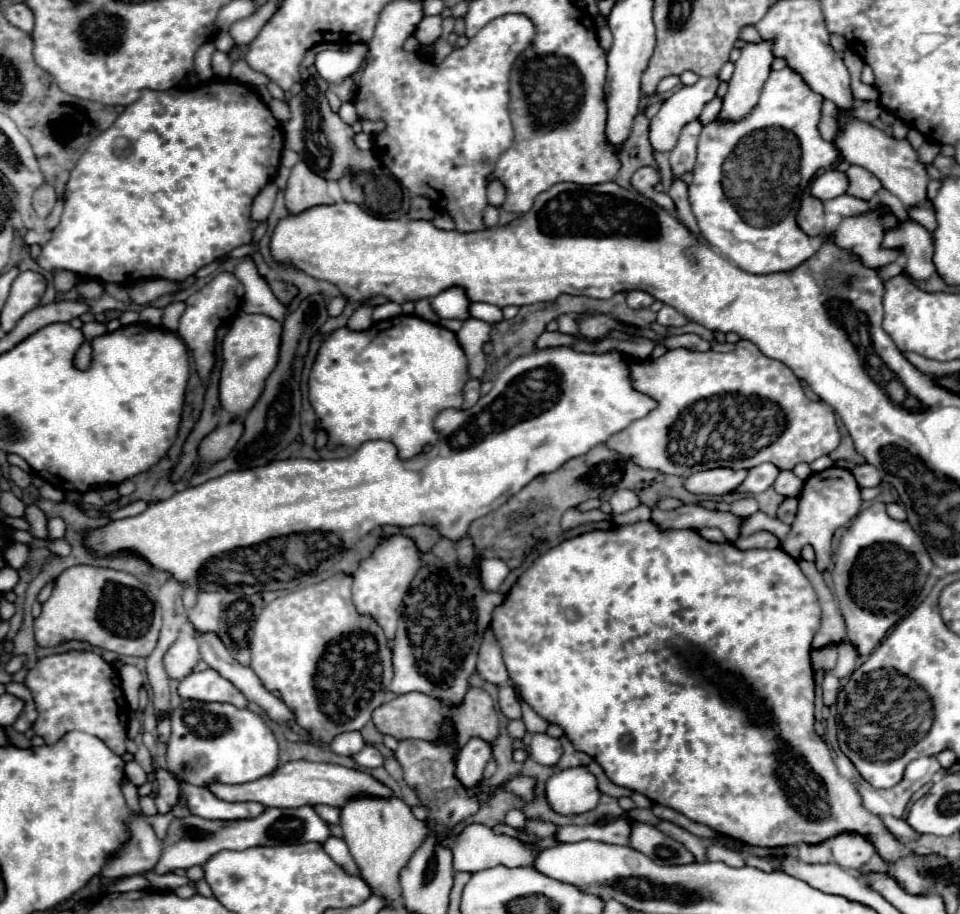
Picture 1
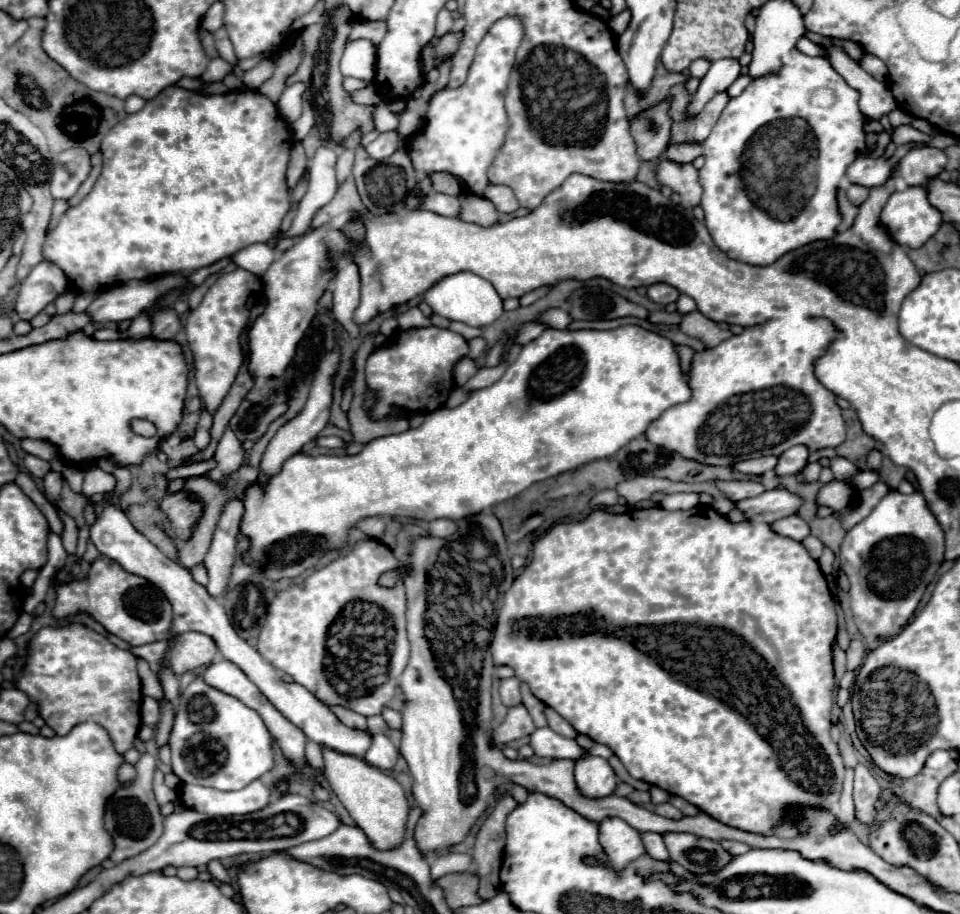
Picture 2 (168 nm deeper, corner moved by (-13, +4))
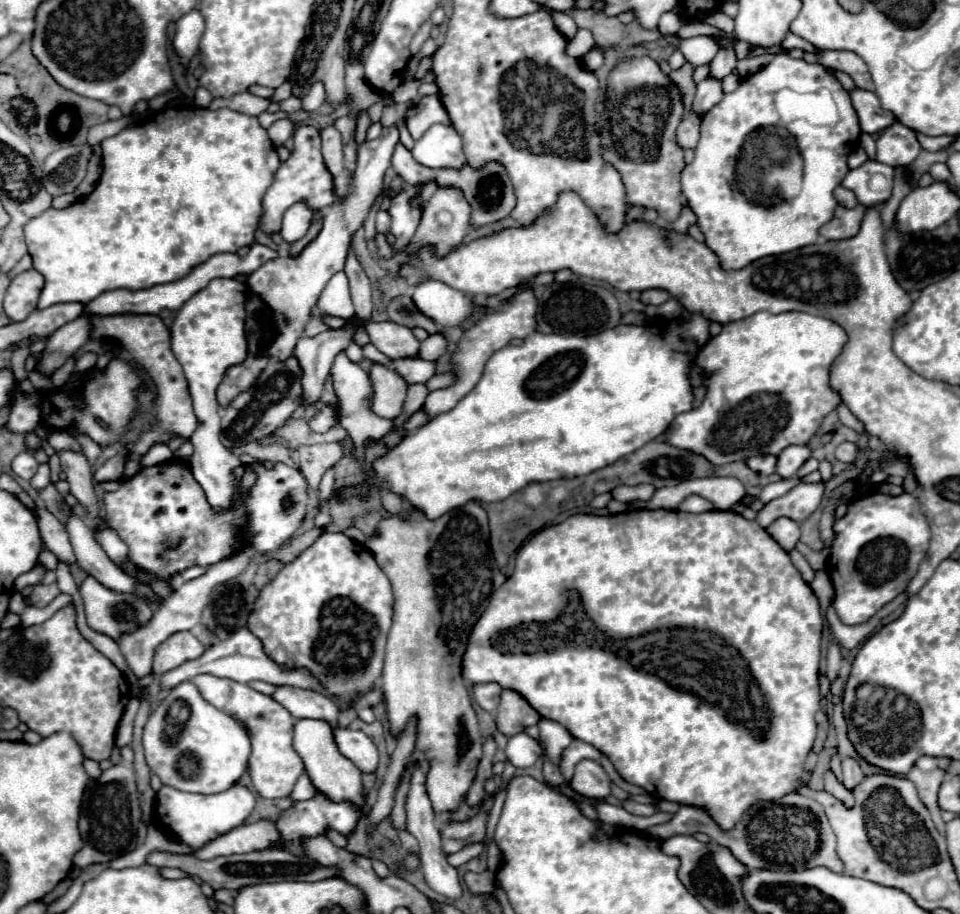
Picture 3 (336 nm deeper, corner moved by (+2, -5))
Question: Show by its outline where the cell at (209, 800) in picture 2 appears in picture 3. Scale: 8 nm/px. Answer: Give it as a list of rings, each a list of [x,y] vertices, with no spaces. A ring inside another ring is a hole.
[[[239,783],[233,785],[229,791],[217,795],[185,793],[163,785],[163,789],[157,793],[155,815],[159,823],[171,829],[181,841],[189,843],[191,847],[201,847],[201,843],[207,843],[209,839],[213,839],[213,835],[223,835],[225,831],[231,831],[233,827],[241,825],[253,811],[253,807],[255,807],[255,795]]]

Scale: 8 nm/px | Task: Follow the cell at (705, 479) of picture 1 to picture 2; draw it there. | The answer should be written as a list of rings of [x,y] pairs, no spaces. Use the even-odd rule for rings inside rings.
[[[768,456],[768,458],[752,458],[752,460],[744,460],[744,462],[738,462],[734,468],[744,472],[744,474],[750,474],[750,476],[758,476],[758,474],[764,474],[766,470],[774,470],[776,468],[776,462],[778,462],[778,456]]]

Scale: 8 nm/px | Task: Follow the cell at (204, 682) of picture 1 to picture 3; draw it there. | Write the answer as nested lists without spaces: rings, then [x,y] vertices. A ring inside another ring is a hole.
[[[197,675],[191,679],[203,699],[207,699],[211,705],[217,709],[225,711],[233,719],[241,721],[251,737],[251,757],[249,757],[249,775],[253,779],[253,787],[261,797],[267,799],[279,799],[279,797],[289,797],[299,775],[305,771],[301,757],[293,749],[293,725],[295,719],[293,715],[281,707],[277,701],[271,697],[251,689],[245,683],[237,683],[231,679],[219,679],[215,675]]]

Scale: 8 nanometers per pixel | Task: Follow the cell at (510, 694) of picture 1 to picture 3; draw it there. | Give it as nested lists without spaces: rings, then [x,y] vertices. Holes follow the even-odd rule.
[[[483,683],[483,685],[475,685],[473,687],[473,699],[477,701],[479,707],[483,707],[485,711],[495,711],[499,697],[501,697],[501,685],[499,683]]]

